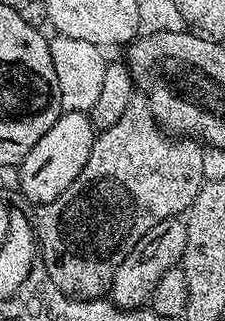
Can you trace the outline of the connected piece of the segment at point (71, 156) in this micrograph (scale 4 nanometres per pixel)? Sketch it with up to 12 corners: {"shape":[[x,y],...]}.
{"shape":[[63,112],[17,166],[37,207],[84,171],[96,136],[84,113]]}

